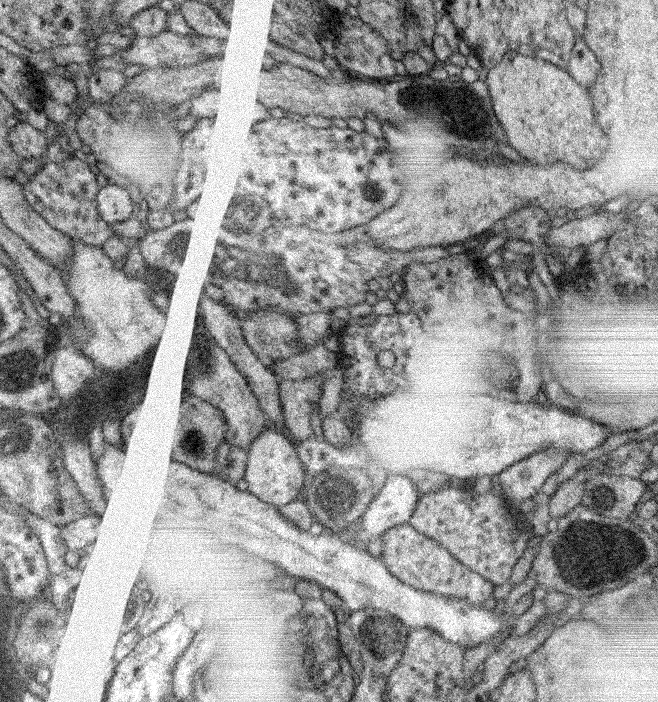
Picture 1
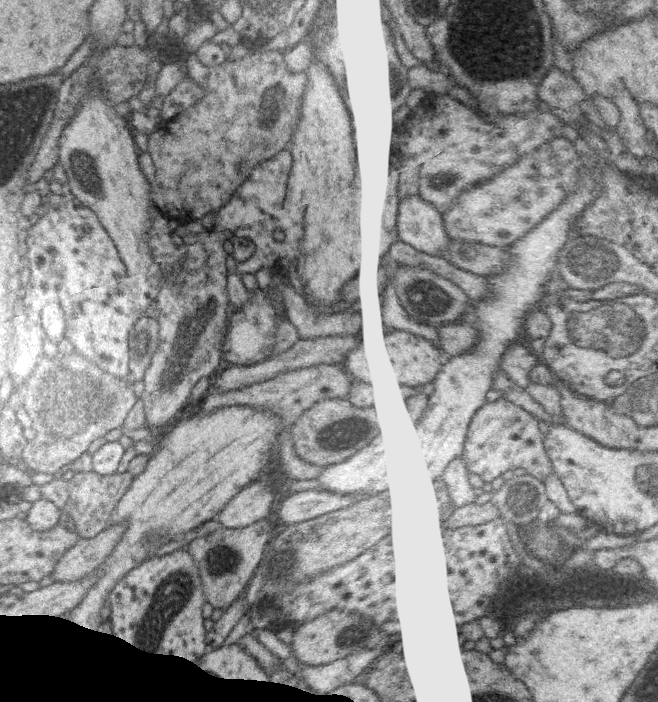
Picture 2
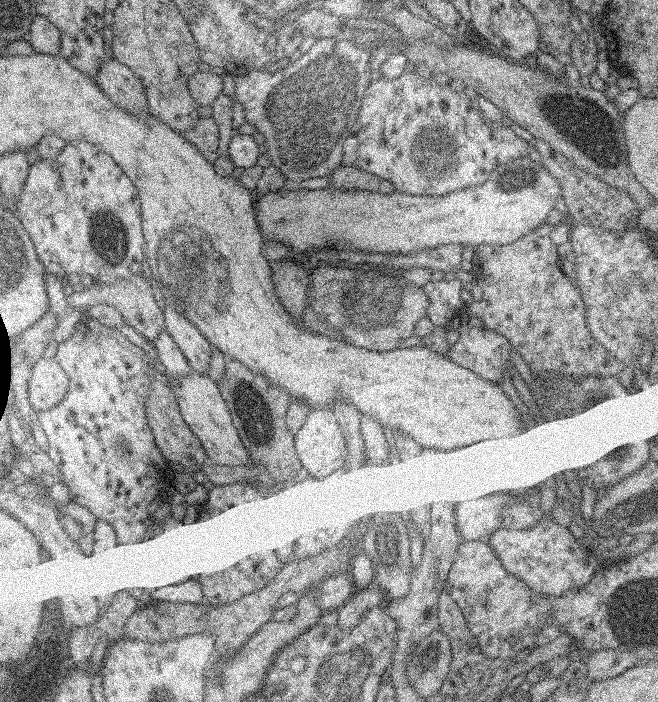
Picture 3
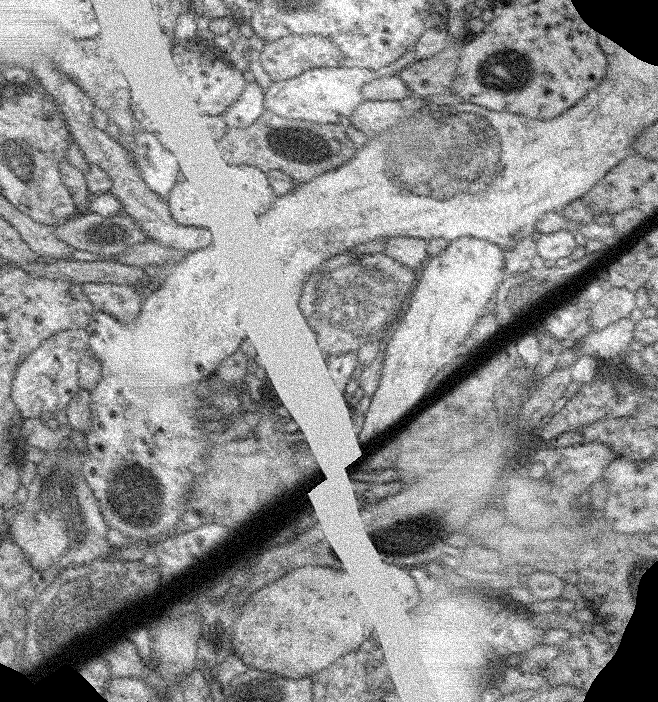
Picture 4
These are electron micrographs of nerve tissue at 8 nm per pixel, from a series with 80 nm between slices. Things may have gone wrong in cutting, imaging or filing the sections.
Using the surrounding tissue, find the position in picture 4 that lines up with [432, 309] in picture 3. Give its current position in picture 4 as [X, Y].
[330, 346]

